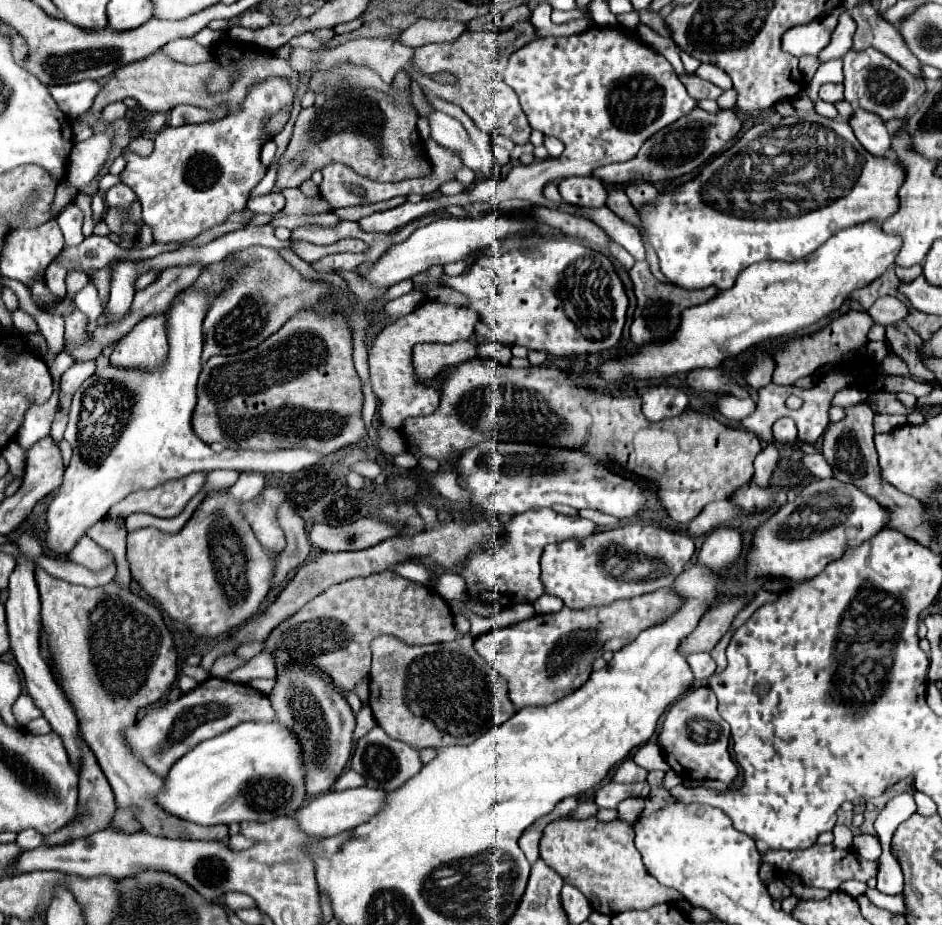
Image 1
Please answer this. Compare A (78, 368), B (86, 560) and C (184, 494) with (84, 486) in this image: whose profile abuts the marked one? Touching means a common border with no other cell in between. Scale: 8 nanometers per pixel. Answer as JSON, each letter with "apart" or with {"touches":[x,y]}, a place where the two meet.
{"A":{"touches":[82,382]},"B":{"touches":[74,545]},"C":{"touches":[153,488]}}

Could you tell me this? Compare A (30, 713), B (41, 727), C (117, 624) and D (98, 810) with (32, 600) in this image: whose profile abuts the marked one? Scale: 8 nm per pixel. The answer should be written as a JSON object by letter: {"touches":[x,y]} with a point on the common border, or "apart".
{"A":{"touches":[34,701]},"B":{"touches":[48,721]},"C":{"touches":[71,706]},"D":{"touches":[78,753]}}

